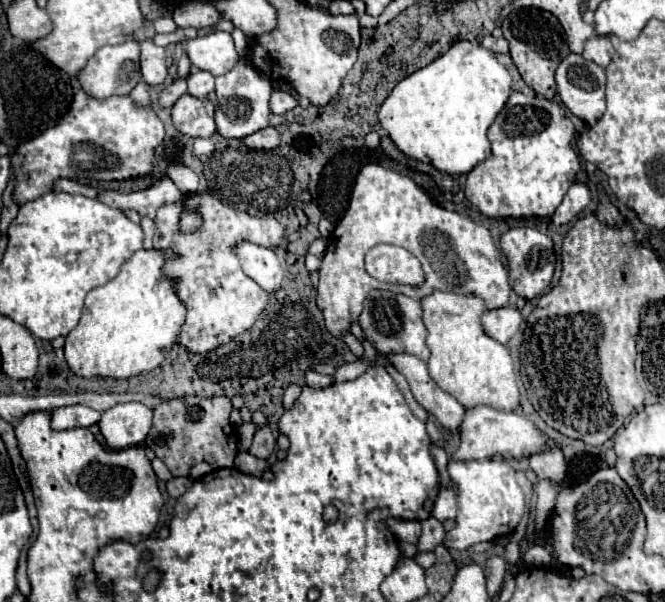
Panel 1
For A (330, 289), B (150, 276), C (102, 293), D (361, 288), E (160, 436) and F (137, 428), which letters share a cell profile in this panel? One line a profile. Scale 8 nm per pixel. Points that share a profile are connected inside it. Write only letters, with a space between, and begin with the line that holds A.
A D
B C
E
F

